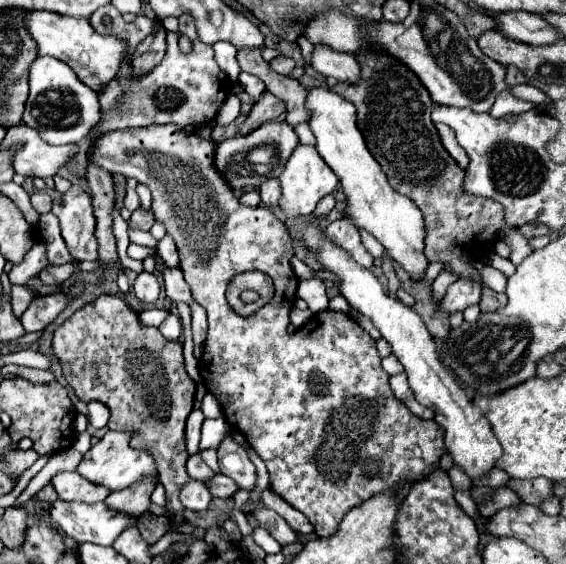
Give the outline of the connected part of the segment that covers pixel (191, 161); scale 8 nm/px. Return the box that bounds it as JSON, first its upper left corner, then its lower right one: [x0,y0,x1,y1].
[88,125,446,537]

